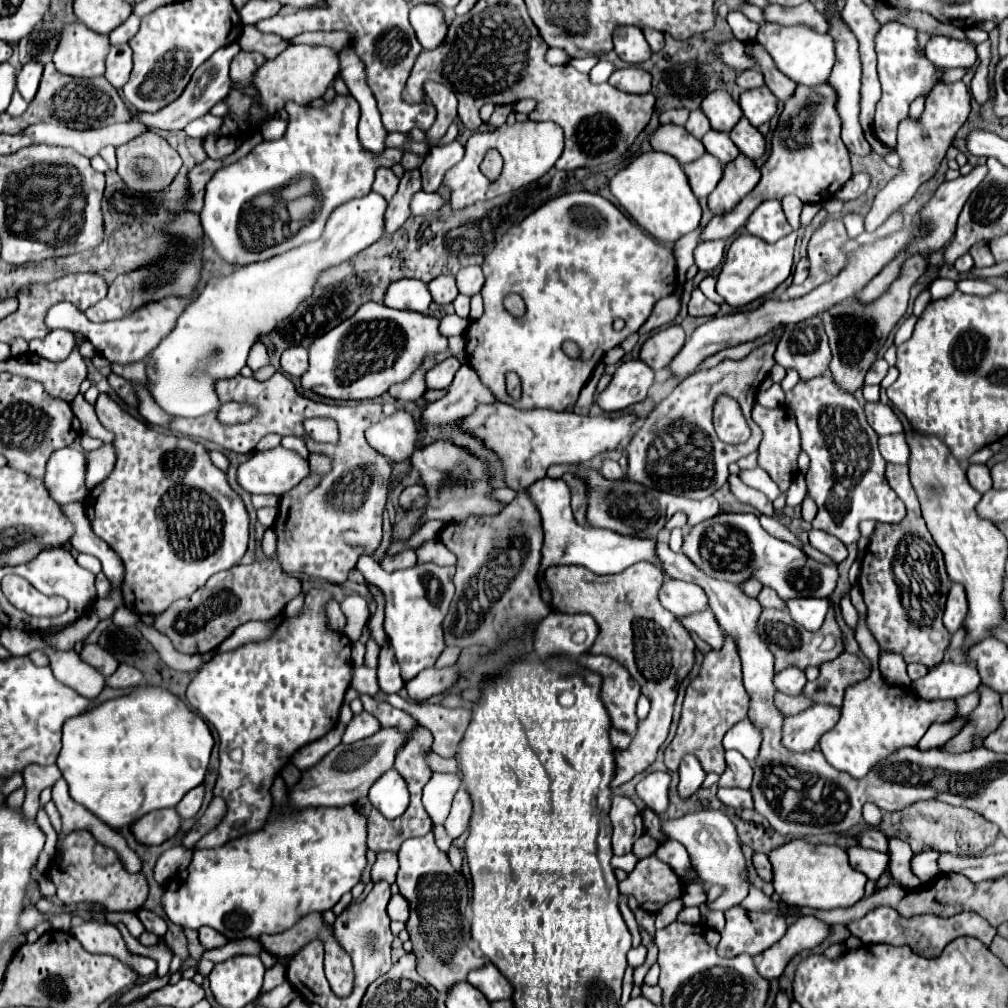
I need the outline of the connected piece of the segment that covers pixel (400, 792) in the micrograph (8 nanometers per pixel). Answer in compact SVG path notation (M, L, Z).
M390 769L380 777L368 793L370 803L388 819L398 817L408 807L408 789L402 775L396 769Z

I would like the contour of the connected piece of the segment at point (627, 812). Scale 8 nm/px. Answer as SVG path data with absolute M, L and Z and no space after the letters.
M623 796L612 798L609 817L612 823L611 844L614 855L626 855L632 851L634 841L644 833L643 818L637 806Z

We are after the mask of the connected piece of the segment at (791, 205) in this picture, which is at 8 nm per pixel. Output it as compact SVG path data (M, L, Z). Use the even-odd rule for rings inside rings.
M788 195L788 197L782 199L782 209L784 209L786 219L788 219L788 223L792 225L794 231L800 229L800 213L802 213L802 207L804 207L804 203L798 197L794 197L794 195Z

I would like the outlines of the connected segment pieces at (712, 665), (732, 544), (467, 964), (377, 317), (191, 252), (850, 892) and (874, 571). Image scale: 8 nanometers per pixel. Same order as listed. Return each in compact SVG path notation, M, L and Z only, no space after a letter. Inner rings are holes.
M726 637L724 649L710 651L704 657L700 675L692 679L686 689L678 731L672 743L664 751L666 767L670 771L676 771L684 753L694 753L700 759L706 773L708 771L714 771L718 775L724 773L726 763L724 763L722 737L732 725L744 721L746 713L748 713L748 693L743 685L741 659L736 653L736 645L732 645L732 639Z
M720 513L712 519L696 525L696 529L690 529L686 533L682 551L700 571L704 571L712 579L730 581L730 583L736 583L736 585L742 585L746 579L756 579L764 587L774 589L784 601L794 599L794 597L830 597L830 593L834 591L836 581L838 581L838 571L836 571L834 565L818 563L818 561L810 559L804 551L800 551L798 547L768 535L762 529L762 525L760 525L760 521L754 513L728 513L728 515Z
M434 833L424 837L408 839L398 849L400 869L398 869L398 887L400 893L410 903L410 919L406 929L418 957L418 969L422 977L436 987L442 995L448 995L452 985L466 981L468 973L480 969L486 961L476 957L468 947L468 933L464 927L466 905L468 905L468 887L462 873L456 873L448 861L448 855L434 845Z
M364 303L348 321L310 345L310 369L302 375L302 387L330 399L376 399L394 383L406 381L426 355L444 351L448 351L448 339L438 331L436 317Z
M194 211L182 213L164 225L164 233L172 237L168 249L162 255L158 255L158 259L154 259L150 265L118 275L108 287L108 295L86 311L86 317L90 321L116 321L132 315L136 309L148 303L162 301L166 297L190 297L196 291L202 271L202 243L204 243L200 215Z
M792 839L788 845L774 849L770 855L774 865L774 889L788 905L806 905L814 909L852 907L864 897L866 877L848 863L848 853L836 845L810 845L802 839Z
M888 463L886 479L896 495L906 503L908 513L896 525L878 523L876 533L870 537L858 577L868 607L866 621L880 643L880 649L896 651L906 663L922 663L932 669L942 661L950 643L950 633L942 625L942 613L952 583L944 569L942 551L934 543L920 515L920 505L908 479L908 467Z

